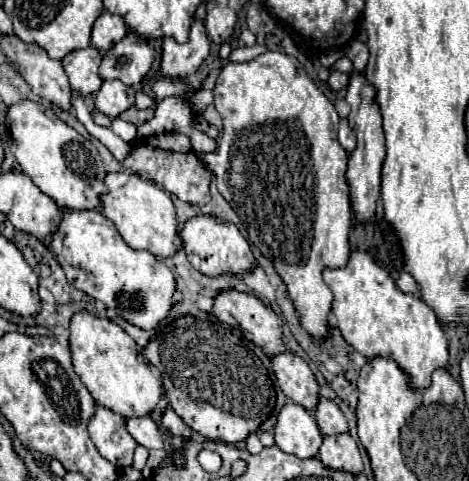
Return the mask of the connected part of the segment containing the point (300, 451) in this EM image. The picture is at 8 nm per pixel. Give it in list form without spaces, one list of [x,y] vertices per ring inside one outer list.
[[[286,403],[278,415],[274,439],[284,453],[308,459],[316,457],[324,441],[324,435],[320,433],[316,419],[304,407],[296,403]]]

